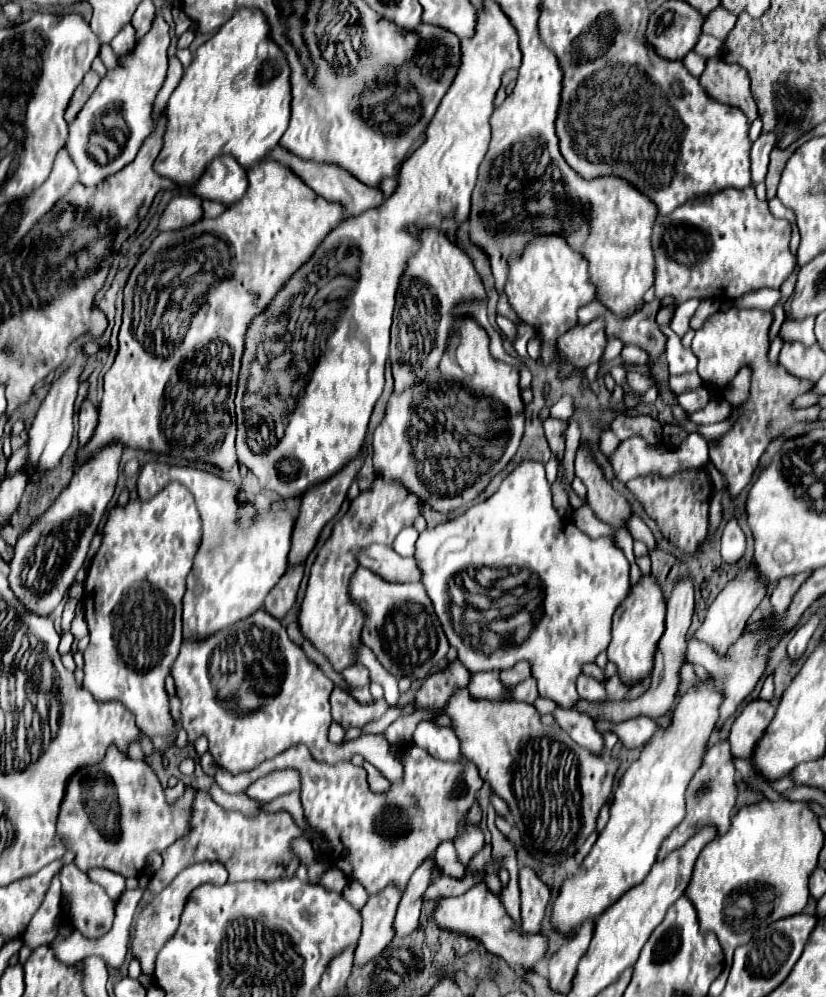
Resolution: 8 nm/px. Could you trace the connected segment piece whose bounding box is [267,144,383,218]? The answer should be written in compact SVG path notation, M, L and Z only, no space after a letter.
M279 144L267 154L267 158L273 158L275 162L281 162L283 166L289 166L309 188L313 188L323 198L333 200L333 202L341 202L343 208L345 208L345 218L357 216L357 214L361 214L369 208L375 208L383 202L383 194L381 194L379 188L365 186L363 182L353 178L353 174L341 170L341 166L333 166L333 164L327 164L327 162L305 162L305 158L297 158L295 154L289 154L289 150L281 150Z

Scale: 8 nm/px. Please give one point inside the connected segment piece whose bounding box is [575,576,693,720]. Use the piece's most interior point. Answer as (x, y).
(658, 701)

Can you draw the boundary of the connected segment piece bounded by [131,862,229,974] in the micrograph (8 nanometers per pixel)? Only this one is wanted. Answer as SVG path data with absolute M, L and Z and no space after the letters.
M205 862L205 864L193 864L189 868L185 868L169 886L165 886L165 890L161 890L161 894L155 896L155 900L141 912L139 920L135 922L135 930L133 930L133 936L131 936L131 948L133 948L133 954L139 958L141 962L141 968L143 972L147 974L153 974L153 968L155 968L155 956L157 956L157 950L165 944L165 940L177 930L177 922L179 922L179 916L177 912L183 910L185 902L187 902L187 896L191 894L193 888L201 886L201 884L225 884L227 882L227 870L225 866L221 866L221 862Z

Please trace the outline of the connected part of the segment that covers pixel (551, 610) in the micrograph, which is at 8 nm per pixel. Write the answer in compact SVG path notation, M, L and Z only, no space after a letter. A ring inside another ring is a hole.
M533 460L521 462L521 464L501 482L499 490L497 490L493 496L489 496L487 500L483 500L483 502L471 506L465 514L457 516L455 520L443 522L443 524L439 524L439 526L435 526L435 528L431 528L431 530L423 530L421 536L419 536L419 540L417 540L415 560L417 560L417 566L423 570L423 584L425 584L425 590L427 590L427 594L429 594L433 606L435 606L435 612L437 612L441 624L443 624L443 630L445 630L445 634L447 634L447 638L449 638L449 644L451 644L453 648L457 648L459 660L465 664L465 668L467 668L469 672L479 672L479 670L507 670L507 668L515 666L519 660L529 660L529 662L531 662L533 676L537 678L537 684L539 684L539 694L541 694L543 698L549 698L549 700L557 702L561 708L571 708L571 706L575 706L575 704L579 702L579 694L577 694L577 690L575 690L577 674L581 674L581 666L583 666L583 664L595 662L597 654L601 654L603 650L607 650L607 646L609 646L609 642L611 642L611 618L613 618L617 606L623 602L625 594L629 594L629 590L631 590L629 560L625 558L623 550L617 546L615 538L613 538L613 536L589 538L585 532L581 532L581 530L575 526L573 520L561 518L561 516L557 514L557 510L553 508L553 502L551 502L549 480L547 480L547 476L545 476L545 464L543 464L543 462L533 462ZM469 566L475 566L475 568L479 568L479 566L521 566L521 568L529 568L529 570L533 570L535 574L539 574L541 586L539 586L539 588L531 588L531 600L523 600L523 614L493 614L493 616L487 614L487 620L477 620L477 624L479 624L477 636L469 636L469 634L463 632L463 630L453 630L453 618L449 618L449 606L451 606L449 582L451 582L459 572L467 570Z

